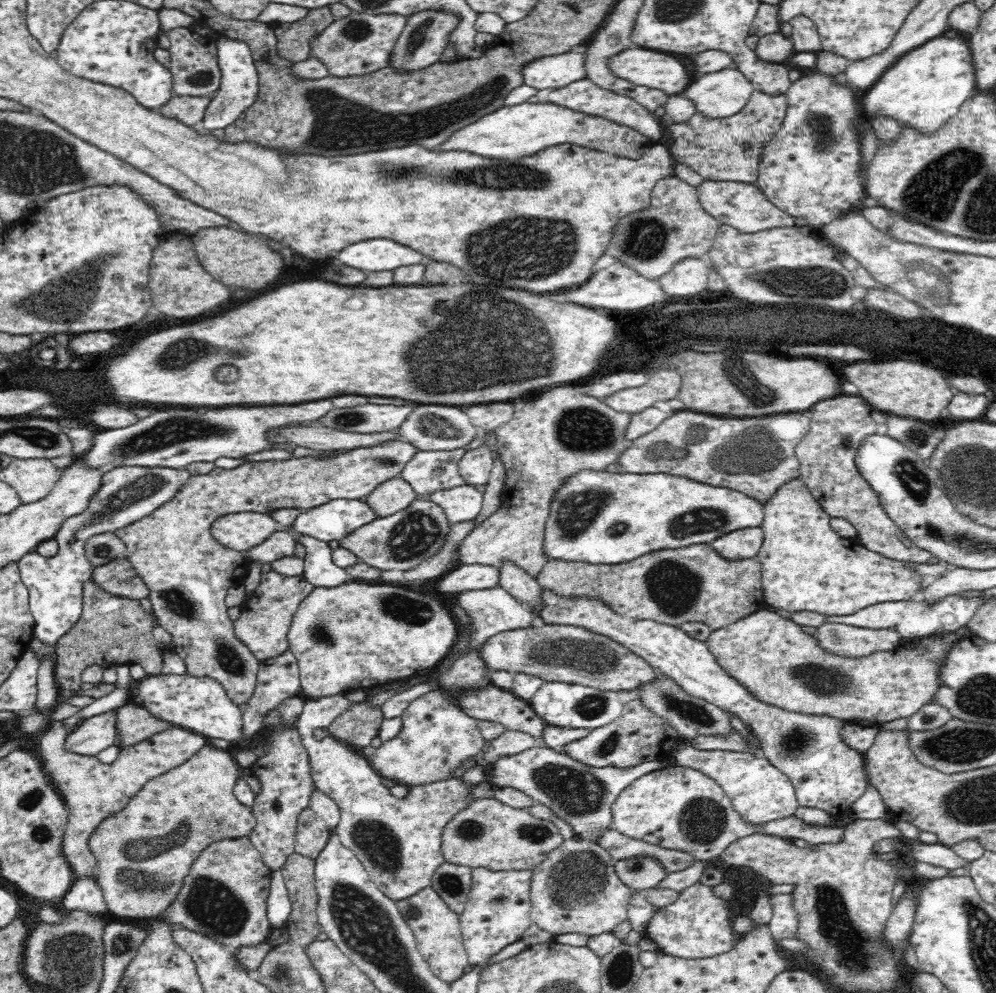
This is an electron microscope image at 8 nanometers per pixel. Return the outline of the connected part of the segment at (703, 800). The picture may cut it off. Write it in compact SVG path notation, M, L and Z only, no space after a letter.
M672 765L641 776L626 787L611 808L613 829L638 840L675 851L684 851L700 861L718 858L735 840L765 834L777 837L802 838L807 844L840 842L842 828L827 824L810 824L795 814L755 824L735 810L723 788L703 772Z

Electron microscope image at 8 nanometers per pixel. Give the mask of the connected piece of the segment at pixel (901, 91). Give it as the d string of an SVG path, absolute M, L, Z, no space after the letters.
M940 36L907 52L863 96L866 114L885 114L902 125L929 134L954 116L967 98L977 91L974 60L969 42Z

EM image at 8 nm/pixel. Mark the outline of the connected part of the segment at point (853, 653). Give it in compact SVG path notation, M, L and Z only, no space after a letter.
M844 620L830 621L812 632L822 648L852 658L868 656L872 652L894 650L904 640L896 629L848 626Z

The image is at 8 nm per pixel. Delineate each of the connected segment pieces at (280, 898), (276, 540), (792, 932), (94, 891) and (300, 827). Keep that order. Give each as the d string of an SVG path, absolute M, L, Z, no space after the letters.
M272 871L269 894L267 896L267 917L273 929L284 928L290 919L292 901L289 895L283 873Z
M278 530L270 535L264 544L244 554L250 561L259 560L261 563L269 563L284 557L294 557L296 546L298 546L298 541L291 531Z
M779 894L771 897L773 915L769 922L772 936L778 938L792 938L796 936L796 911L792 909L792 897L787 894Z
M81 878L73 882L58 906L62 911L86 911L94 917L110 916L102 889L94 879Z
M309 806L300 813L296 829L295 852L314 860L333 834L332 828Z

